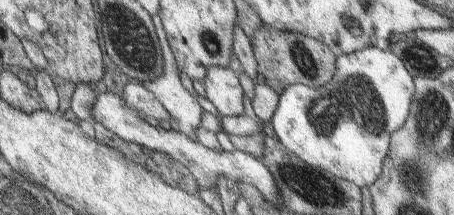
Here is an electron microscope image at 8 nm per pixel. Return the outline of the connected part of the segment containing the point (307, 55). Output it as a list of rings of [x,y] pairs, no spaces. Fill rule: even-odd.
[[[264,23],[251,36],[251,47],[257,62],[257,72],[264,76],[268,85],[277,95],[291,84],[303,84],[310,88],[320,88],[335,75],[335,53],[312,37],[290,31],[277,31]]]

